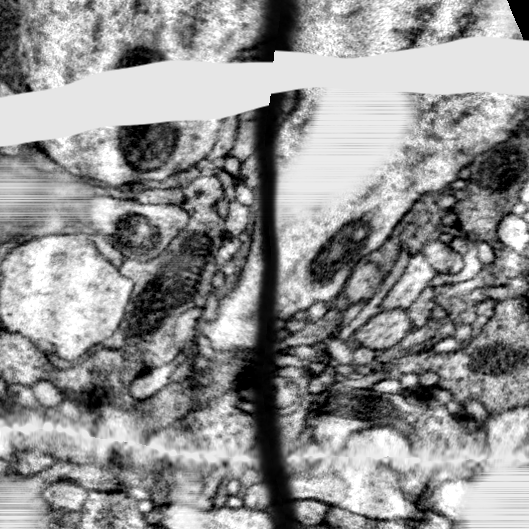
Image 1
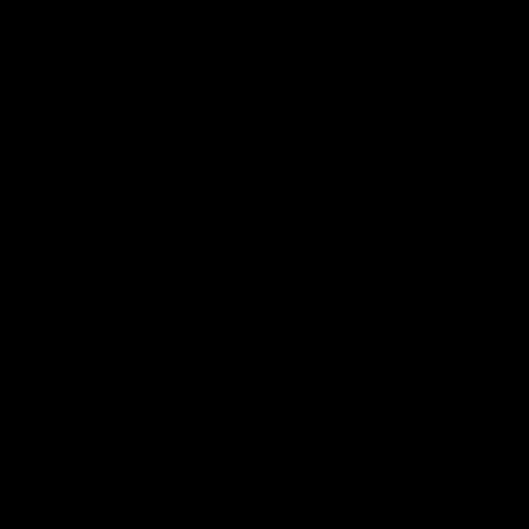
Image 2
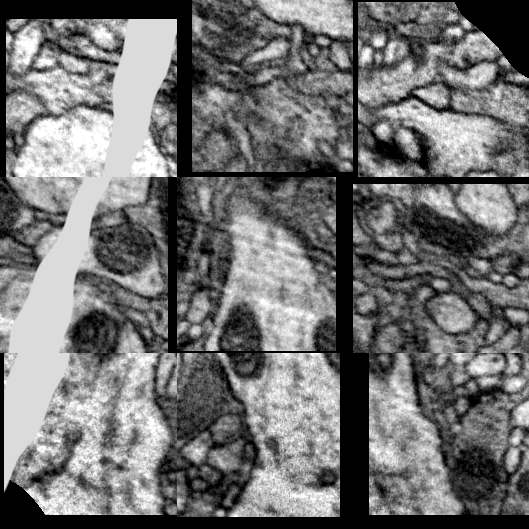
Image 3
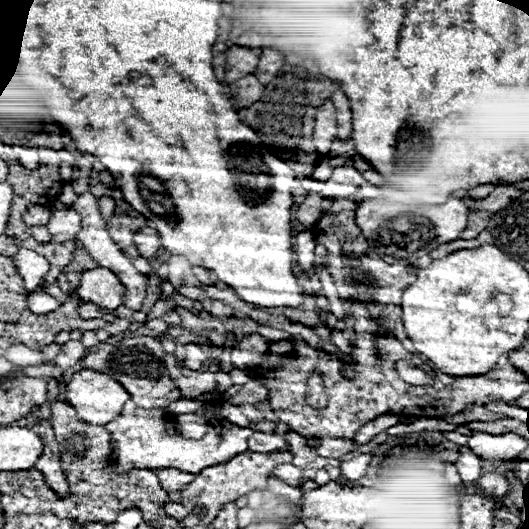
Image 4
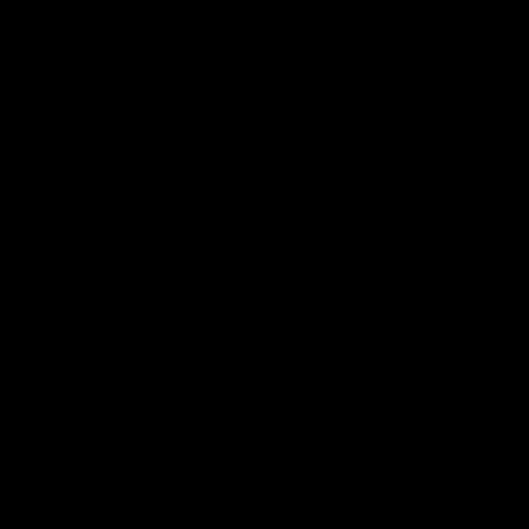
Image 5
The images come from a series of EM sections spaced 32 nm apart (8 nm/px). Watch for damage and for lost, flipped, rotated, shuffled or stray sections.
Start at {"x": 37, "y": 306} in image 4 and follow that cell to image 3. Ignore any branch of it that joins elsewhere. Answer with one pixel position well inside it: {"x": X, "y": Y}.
{"x": 518, "y": 317}

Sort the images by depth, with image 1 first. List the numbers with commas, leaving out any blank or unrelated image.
1, 3, 4

